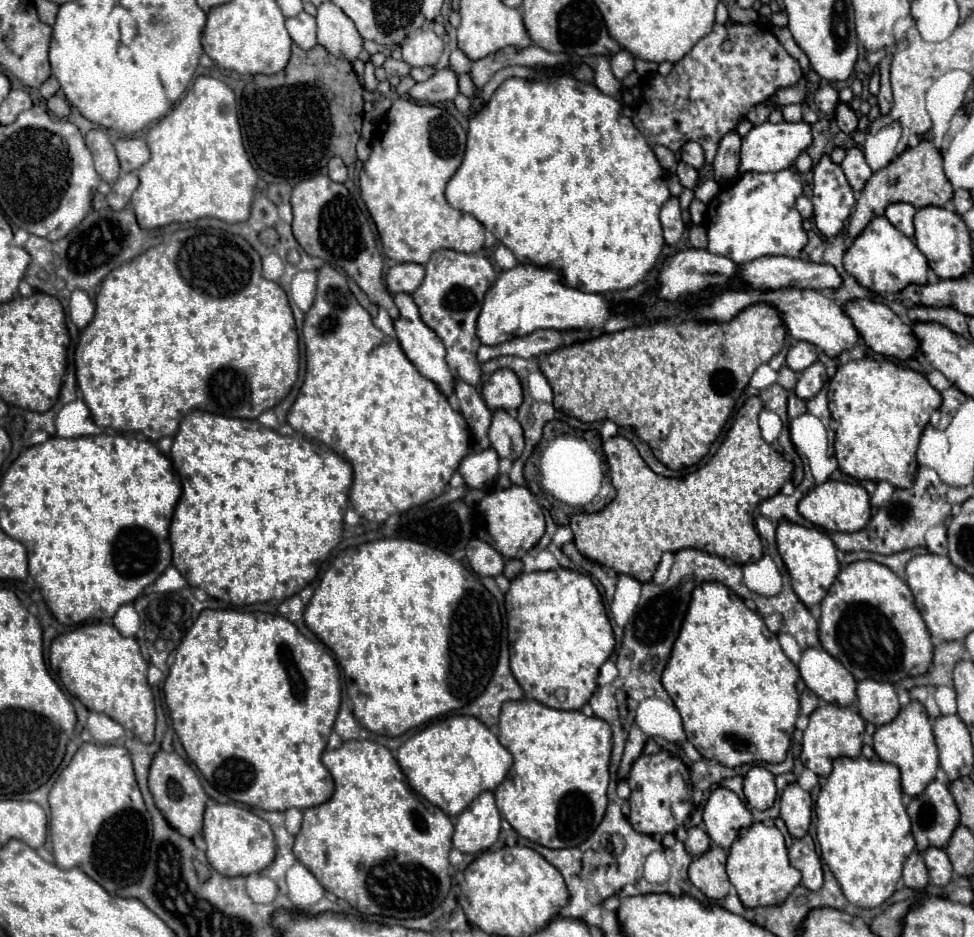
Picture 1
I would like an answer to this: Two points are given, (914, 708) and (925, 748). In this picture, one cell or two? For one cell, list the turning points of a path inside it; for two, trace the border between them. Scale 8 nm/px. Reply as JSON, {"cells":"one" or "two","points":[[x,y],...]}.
{"cells":"one","points":[[925,728]]}

